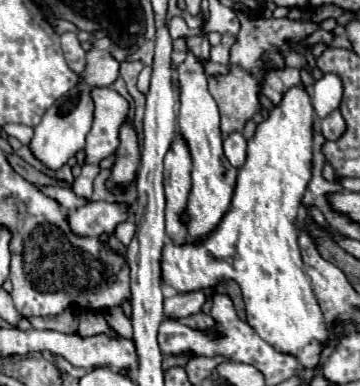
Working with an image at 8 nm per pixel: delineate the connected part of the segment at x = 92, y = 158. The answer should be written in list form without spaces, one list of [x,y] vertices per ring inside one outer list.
[[[95,88],[93,90],[93,102],[95,102],[95,120],[93,120],[91,132],[87,136],[87,144],[83,148],[85,162],[81,164],[81,176],[73,182],[73,192],[83,196],[83,198],[91,198],[93,180],[99,174],[99,162],[103,158],[111,156],[117,150],[117,146],[119,146],[119,130],[129,118],[129,102],[119,92],[115,92],[113,88]]]

